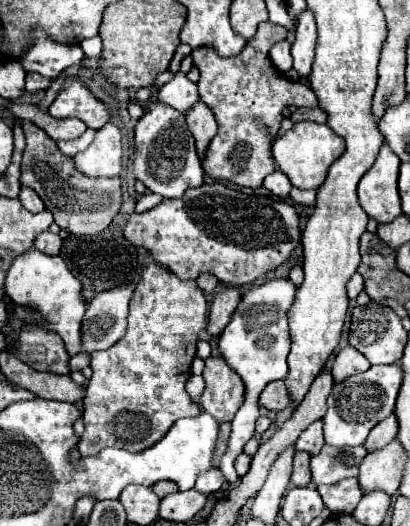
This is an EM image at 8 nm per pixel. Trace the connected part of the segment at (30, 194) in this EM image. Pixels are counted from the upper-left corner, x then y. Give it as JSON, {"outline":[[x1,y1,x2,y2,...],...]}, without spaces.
{"outline":[[21,188,19,200,21,200,21,204,23,204,29,212,41,212,41,210,45,210,43,200,41,200,41,198,35,194,35,190,31,190,31,188]]}

